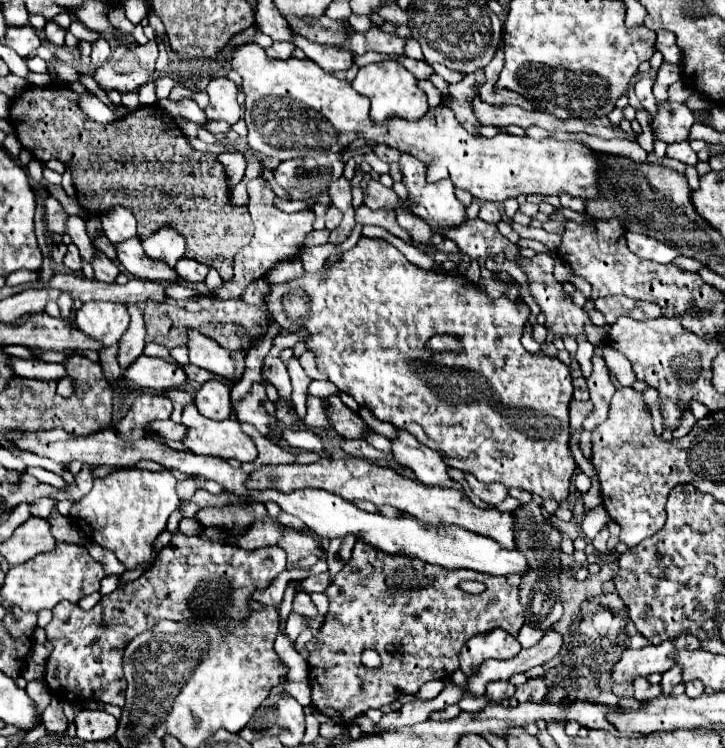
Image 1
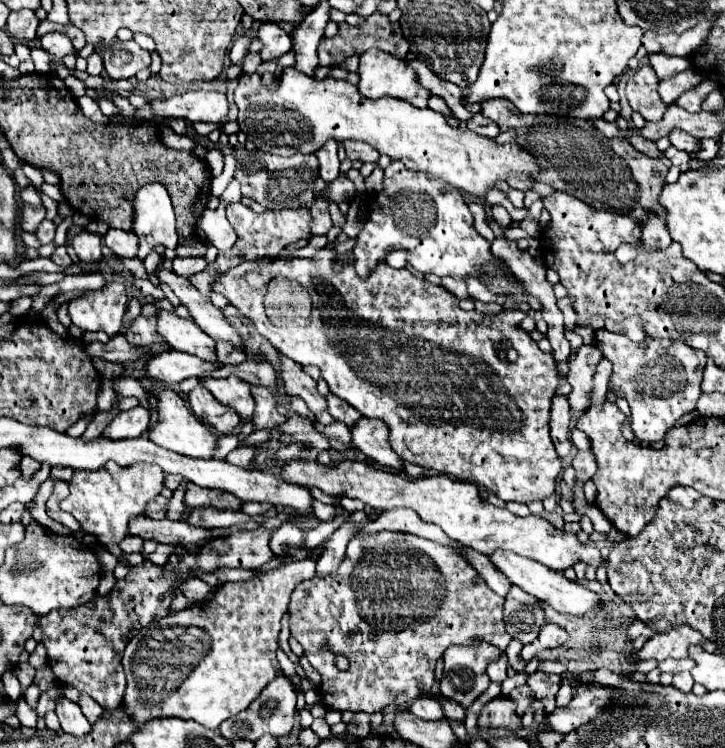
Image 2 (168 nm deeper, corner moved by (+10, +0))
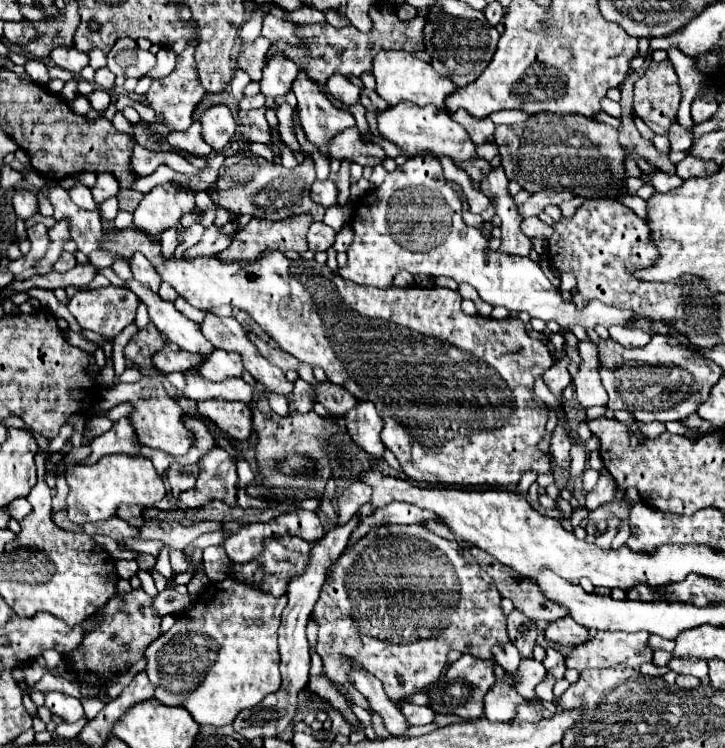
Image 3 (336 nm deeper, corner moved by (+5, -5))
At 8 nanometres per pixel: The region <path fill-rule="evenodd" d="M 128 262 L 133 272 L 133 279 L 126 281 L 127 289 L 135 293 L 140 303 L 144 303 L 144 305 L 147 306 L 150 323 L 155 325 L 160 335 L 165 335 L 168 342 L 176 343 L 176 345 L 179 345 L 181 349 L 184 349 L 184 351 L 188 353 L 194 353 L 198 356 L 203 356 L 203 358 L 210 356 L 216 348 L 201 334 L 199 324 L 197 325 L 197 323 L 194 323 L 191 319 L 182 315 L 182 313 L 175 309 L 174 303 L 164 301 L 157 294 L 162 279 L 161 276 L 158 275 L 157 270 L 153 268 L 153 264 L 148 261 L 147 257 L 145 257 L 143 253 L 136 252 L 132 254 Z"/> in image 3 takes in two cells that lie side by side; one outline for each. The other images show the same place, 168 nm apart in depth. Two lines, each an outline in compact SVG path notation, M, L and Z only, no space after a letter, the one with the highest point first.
M136 252L128 260L133 272L133 279L139 281L142 285L148 285L151 291L157 292L162 282L161 276L153 268L153 264L148 261L143 253Z
M135 279L126 283L127 289L135 293L140 303L147 306L150 323L155 325L160 335L165 335L168 342L176 343L184 351L203 358L213 353L216 348L201 334L199 324L177 311L174 303L164 301L157 292L151 291L148 285L142 285Z

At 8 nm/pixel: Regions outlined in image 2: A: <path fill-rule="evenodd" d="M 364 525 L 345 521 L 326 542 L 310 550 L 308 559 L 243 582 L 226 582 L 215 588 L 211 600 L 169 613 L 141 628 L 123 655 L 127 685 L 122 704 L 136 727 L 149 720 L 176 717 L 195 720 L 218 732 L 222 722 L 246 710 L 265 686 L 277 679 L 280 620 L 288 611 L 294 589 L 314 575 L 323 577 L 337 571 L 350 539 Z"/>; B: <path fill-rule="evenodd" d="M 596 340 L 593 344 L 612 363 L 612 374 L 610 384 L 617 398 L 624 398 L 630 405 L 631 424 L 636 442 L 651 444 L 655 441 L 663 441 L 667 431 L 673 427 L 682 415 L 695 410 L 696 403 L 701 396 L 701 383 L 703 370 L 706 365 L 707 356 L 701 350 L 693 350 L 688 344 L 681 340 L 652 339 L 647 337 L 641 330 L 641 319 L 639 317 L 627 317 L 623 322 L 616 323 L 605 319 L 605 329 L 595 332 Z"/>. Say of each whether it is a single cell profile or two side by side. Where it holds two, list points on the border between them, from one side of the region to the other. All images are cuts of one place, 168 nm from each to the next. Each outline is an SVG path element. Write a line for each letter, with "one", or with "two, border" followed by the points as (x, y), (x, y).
A: two, border (325, 542), (316, 559), (316, 574)
B: two, border (604, 329), (621, 332), (630, 340), (636, 342), (641, 341), (646, 336)

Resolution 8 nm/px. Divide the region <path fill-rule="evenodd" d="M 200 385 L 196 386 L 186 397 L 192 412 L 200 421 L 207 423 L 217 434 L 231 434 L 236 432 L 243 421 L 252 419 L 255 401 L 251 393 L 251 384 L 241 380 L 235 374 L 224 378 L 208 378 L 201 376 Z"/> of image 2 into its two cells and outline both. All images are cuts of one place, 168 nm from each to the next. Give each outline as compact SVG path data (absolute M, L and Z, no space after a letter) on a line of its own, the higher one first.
M235 374L224 378L208 378L201 376L200 385L204 386L218 399L219 403L230 405L241 416L241 420L252 419L255 410L255 401L251 393L251 384L241 380Z
M202 385L196 386L186 397L192 412L200 421L207 423L217 434L236 432L243 420L230 405L218 402L209 390Z

